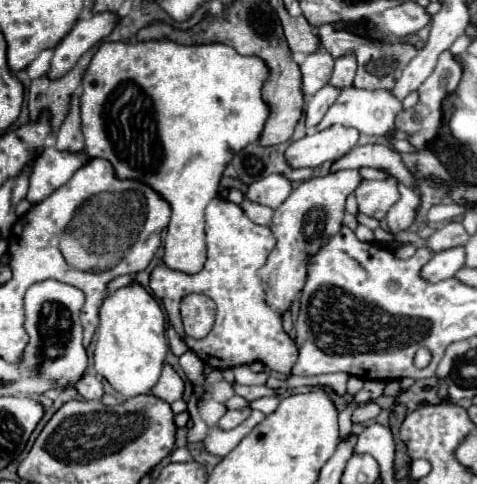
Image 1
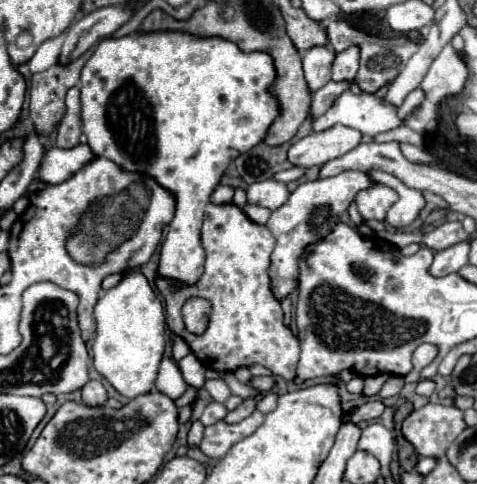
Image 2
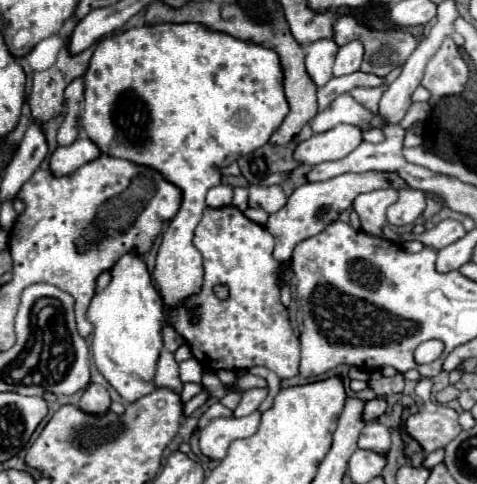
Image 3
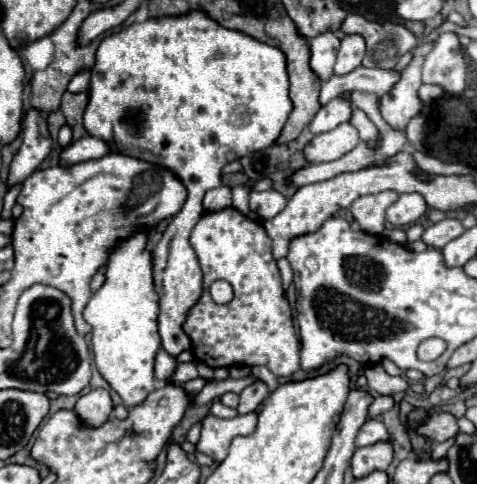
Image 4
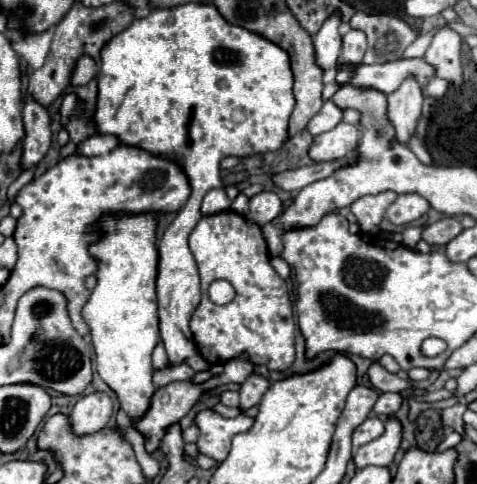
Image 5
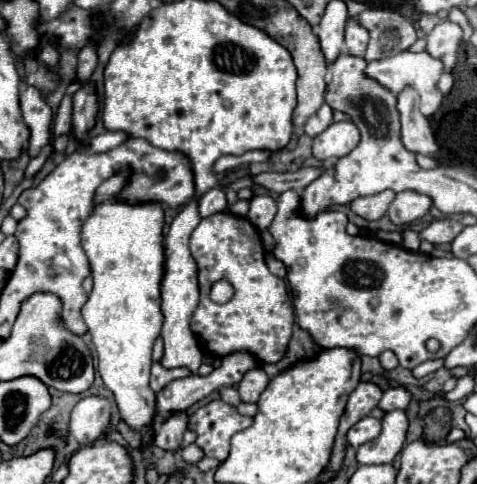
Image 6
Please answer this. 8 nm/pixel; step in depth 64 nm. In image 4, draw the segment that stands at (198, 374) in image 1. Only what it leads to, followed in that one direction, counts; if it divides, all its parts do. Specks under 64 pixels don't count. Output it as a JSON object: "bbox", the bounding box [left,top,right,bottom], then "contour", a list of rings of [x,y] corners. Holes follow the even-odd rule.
{"bbox":[172,362,198,384],"contour":[[[186,362],[186,364],[178,364],[178,368],[176,368],[174,376],[172,376],[172,380],[174,380],[176,384],[184,384],[184,382],[188,382],[188,380],[192,380],[192,378],[198,378],[196,362]]]}

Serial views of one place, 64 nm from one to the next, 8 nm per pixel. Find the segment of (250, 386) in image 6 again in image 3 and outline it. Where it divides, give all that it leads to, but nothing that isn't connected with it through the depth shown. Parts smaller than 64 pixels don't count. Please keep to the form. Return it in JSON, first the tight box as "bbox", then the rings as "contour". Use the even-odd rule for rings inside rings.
{"bbox":[234,388,268,418],"contour":[[[252,388],[252,390],[242,392],[242,402],[234,410],[234,418],[242,418],[242,416],[248,416],[254,410],[258,410],[258,406],[266,398],[266,394],[268,394],[266,388]]]}

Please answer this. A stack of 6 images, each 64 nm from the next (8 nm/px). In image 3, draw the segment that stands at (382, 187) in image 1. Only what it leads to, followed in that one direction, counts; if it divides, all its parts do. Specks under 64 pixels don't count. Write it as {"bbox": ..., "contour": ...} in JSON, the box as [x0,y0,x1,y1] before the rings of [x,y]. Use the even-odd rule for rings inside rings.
{"bbox":[354,188,396,236],"contour":[[[384,188],[384,190],[372,190],[366,194],[356,196],[354,210],[360,216],[362,230],[372,236],[382,236],[382,226],[386,222],[386,208],[396,202],[396,190]]]}

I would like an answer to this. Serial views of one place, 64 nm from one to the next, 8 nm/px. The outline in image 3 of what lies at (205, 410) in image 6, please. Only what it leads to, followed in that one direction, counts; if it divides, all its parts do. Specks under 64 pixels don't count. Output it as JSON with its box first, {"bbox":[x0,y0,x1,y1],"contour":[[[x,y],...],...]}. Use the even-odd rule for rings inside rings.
{"bbox":[200,412,260,460],"contour":[[[260,412],[244,418],[216,418],[200,430],[200,450],[210,460],[222,460],[228,446],[238,438],[252,436],[260,426]]]}

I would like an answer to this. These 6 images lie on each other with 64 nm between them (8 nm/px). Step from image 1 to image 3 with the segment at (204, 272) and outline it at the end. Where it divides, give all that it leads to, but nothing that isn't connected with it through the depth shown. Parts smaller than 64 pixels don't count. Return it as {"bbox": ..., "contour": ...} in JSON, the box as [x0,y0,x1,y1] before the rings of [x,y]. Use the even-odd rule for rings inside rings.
{"bbox":[168,206,300,378],"contour":[[[224,206],[224,208],[206,208],[204,216],[196,228],[194,246],[204,256],[204,284],[198,294],[188,296],[180,306],[168,310],[168,324],[184,336],[186,344],[190,346],[194,358],[204,366],[212,370],[248,370],[252,366],[266,366],[268,370],[276,372],[280,378],[292,378],[298,374],[300,364],[300,342],[290,326],[288,310],[280,302],[280,286],[278,286],[278,262],[272,256],[274,250],[274,238],[272,234],[248,220],[236,206]],[[224,284],[228,286],[230,294],[228,298],[220,300],[214,294],[214,286]],[[188,308],[198,310],[198,324],[190,322]]]}

